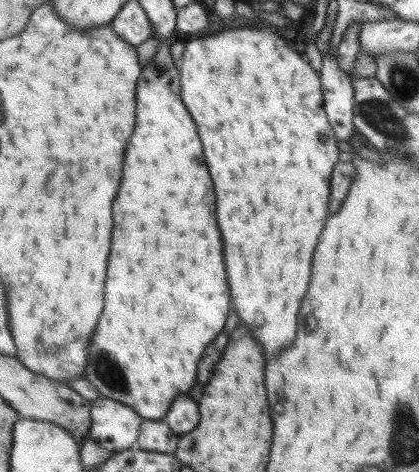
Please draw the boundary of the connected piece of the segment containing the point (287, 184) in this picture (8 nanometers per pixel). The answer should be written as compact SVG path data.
M239 27L236 29L225 29L213 35L195 35L195 37L185 43L185 53L183 53L183 63L181 63L181 97L189 113L193 115L193 121L197 123L197 133L203 141L203 151L205 151L205 161L213 179L215 195L217 195L217 223L223 235L223 257L225 257L225 273L227 273L227 283L231 291L231 305L235 308L235 313L240 322L246 327L249 335L256 339L262 347L264 357L269 360L287 347L291 347L297 331L297 313L301 305L307 285L311 281L311 257L313 249L319 243L319 235L325 227L327 221L327 205L329 205L329 191L331 191L331 173L334 165L339 162L338 139L329 125L326 111L323 109L322 87L319 73L309 64L309 61L302 57L299 50L287 44L287 38L277 35L274 31L263 30L257 27Z

